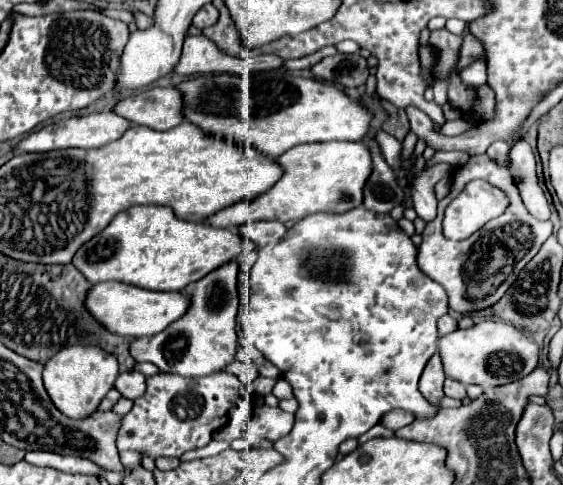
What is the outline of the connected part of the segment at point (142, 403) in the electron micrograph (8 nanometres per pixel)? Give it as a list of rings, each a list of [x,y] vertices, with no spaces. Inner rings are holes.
[[[245,341],[245,347],[236,343],[237,375],[228,373],[226,367],[206,377],[180,377],[176,373],[164,373],[146,377],[146,393],[134,401],[134,407],[128,415],[122,417],[116,447],[118,451],[132,449],[144,451],[150,457],[180,457],[190,449],[204,447],[214,431],[229,424],[232,426],[247,426],[253,413],[253,398],[245,392],[259,376],[256,366],[248,362],[248,355],[259,352],[254,343]],[[246,352],[245,359],[240,355]]]

